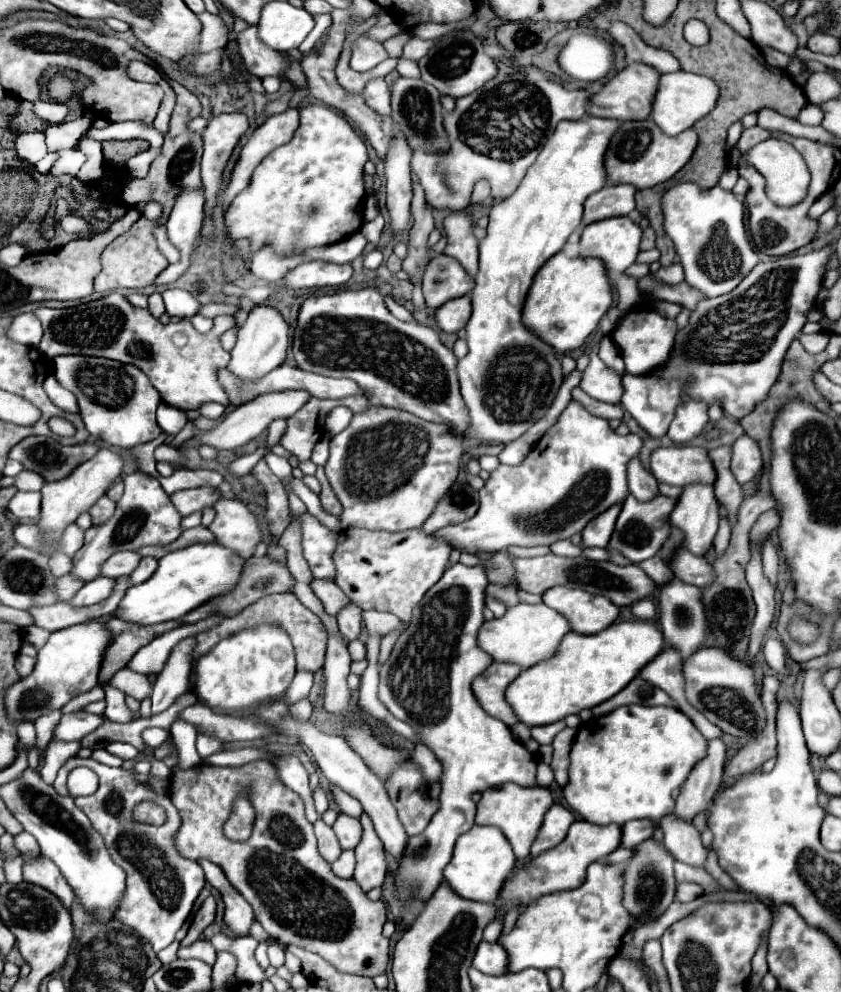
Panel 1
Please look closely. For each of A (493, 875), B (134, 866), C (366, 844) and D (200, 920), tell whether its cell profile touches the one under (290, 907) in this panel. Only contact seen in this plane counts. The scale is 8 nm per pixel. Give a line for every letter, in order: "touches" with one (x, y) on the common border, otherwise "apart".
A: apart
B: touches (177, 831)
C: touches (359, 885)
D: apart

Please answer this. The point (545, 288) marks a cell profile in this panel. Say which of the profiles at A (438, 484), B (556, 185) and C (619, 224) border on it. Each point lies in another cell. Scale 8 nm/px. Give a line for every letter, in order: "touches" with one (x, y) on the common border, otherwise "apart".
A: apart
B: touches (525, 301)
C: touches (597, 258)

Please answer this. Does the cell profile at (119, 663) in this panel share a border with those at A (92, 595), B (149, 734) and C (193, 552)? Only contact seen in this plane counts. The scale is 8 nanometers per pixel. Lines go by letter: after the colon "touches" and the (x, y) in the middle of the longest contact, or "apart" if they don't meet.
A: apart
B: apart
C: touches (146, 624)

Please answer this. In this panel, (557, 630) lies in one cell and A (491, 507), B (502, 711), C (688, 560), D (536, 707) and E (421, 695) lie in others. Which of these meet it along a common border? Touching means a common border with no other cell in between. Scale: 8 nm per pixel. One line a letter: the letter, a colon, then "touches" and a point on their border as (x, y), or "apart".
A: apart
B: touches (509, 662)
C: apart
D: touches (548, 658)
E: touches (479, 645)

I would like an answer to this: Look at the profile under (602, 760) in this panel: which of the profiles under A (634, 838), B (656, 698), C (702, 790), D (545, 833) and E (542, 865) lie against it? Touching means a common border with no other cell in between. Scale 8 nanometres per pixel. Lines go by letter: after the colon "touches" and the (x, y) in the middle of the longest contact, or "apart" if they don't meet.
A: touches (642, 818)
B: touches (635, 704)
C: touches (689, 775)
D: touches (571, 809)
E: touches (600, 825)

